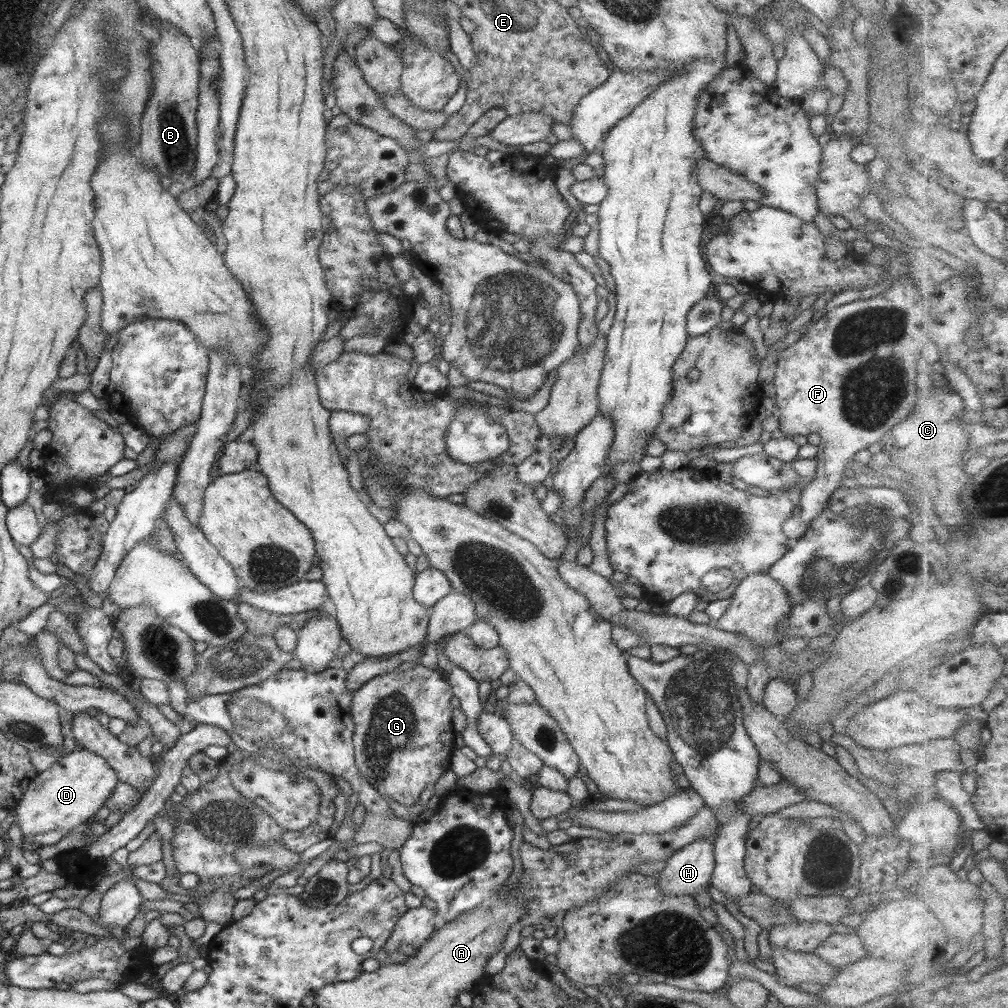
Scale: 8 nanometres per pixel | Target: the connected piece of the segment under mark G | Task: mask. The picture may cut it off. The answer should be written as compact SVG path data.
M422 664L406 671L390 671L372 677L353 692L351 711L355 724L353 750L360 775L382 797L388 796L411 808L420 800L426 786L434 785L451 768L455 747L455 730L452 724L452 696L450 683L442 671L430 670Z

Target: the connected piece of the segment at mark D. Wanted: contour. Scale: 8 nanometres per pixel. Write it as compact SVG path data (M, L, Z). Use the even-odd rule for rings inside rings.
M74 750L60 757L54 765L32 780L16 806L14 824L19 827L23 836L50 831L58 831L66 836L74 827L94 818L110 799L118 782L116 772L104 758L92 754L90 750Z

